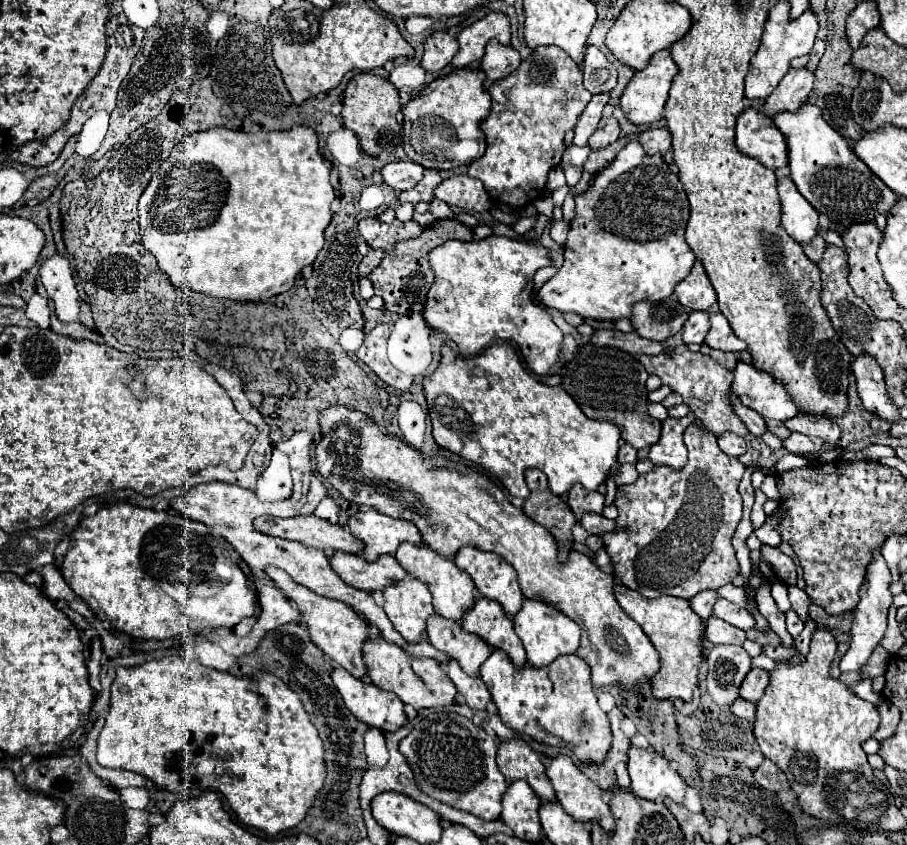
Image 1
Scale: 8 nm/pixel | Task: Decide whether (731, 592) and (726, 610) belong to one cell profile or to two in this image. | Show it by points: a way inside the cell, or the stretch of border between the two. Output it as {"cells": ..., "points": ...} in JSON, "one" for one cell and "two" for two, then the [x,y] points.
{"cells":"two","points":[[720,596],[724,597],[725,599],[728,599],[729,601],[732,601],[733,603],[736,603],[739,607],[746,609],[752,616],[754,616]]}

